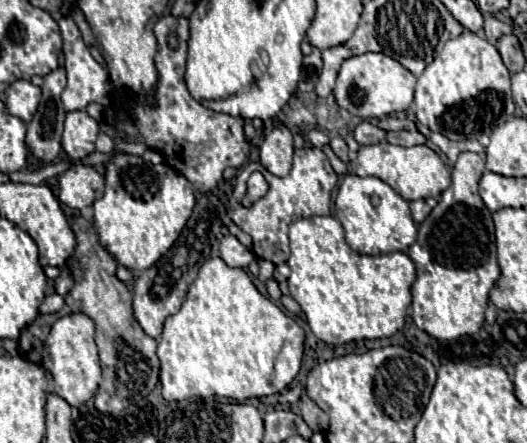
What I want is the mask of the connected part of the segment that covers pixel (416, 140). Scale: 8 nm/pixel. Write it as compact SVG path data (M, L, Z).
M402 130L402 132L388 132L388 142L398 144L398 146L418 146L418 144L426 144L428 138L418 130L414 132Z

